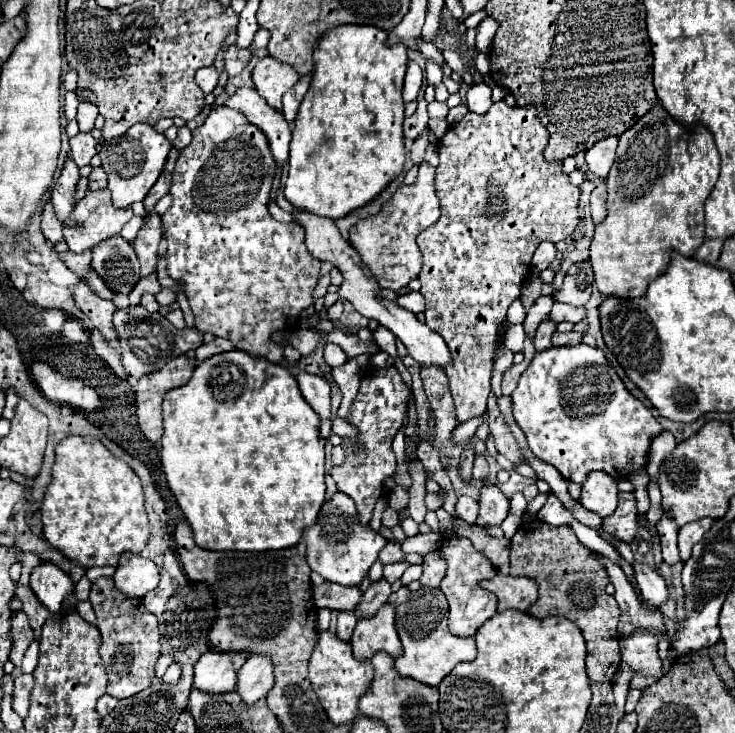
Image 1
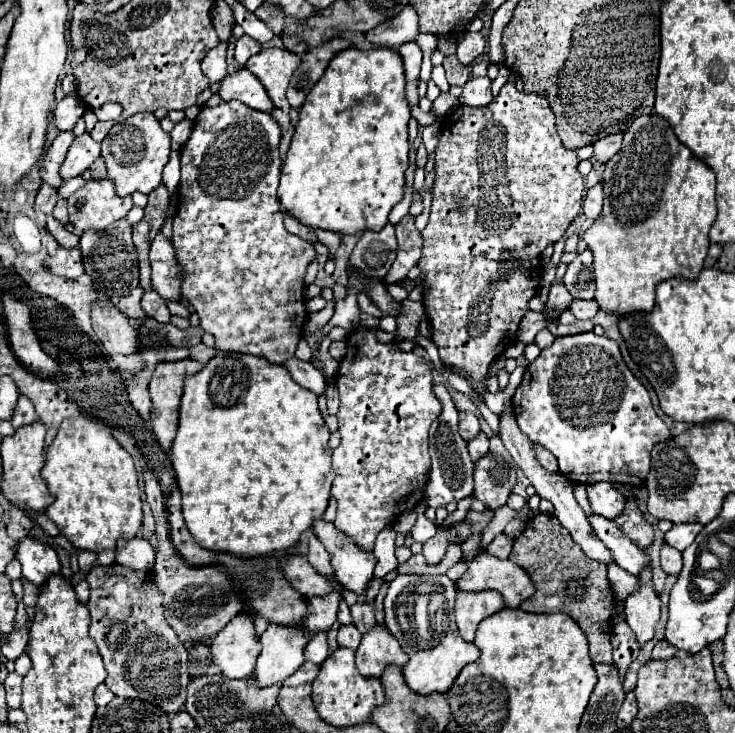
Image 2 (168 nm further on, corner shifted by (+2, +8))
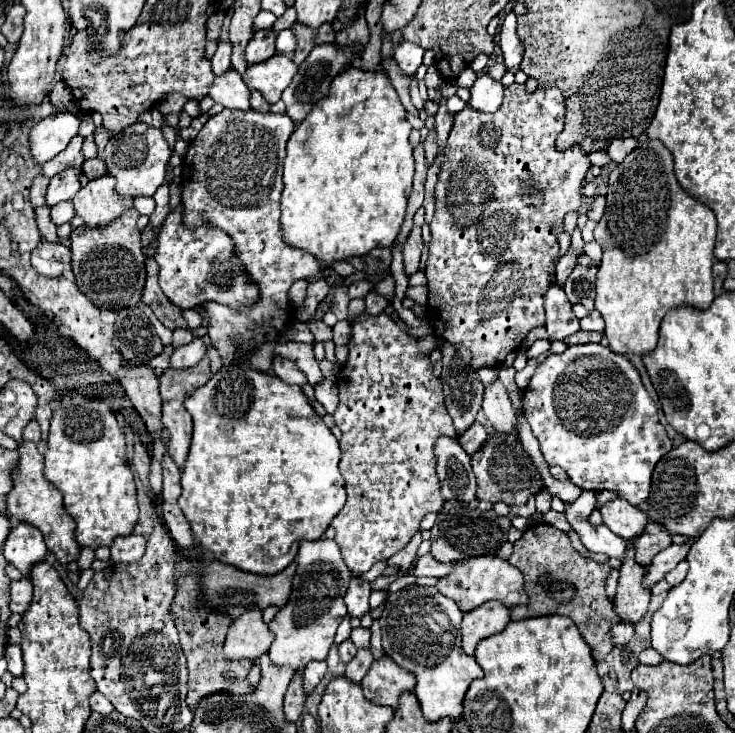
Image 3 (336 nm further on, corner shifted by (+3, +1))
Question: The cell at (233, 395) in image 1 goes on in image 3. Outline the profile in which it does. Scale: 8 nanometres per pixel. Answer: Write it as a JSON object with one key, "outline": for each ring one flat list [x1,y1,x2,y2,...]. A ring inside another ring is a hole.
{"outline":[[244,364,224,366,204,386,200,386,190,398,186,398,184,404,186,404,186,410,194,418,194,434,192,434,190,454,188,454,188,460,186,460,184,470,182,470,182,496,180,496,178,504,180,504,186,520,190,522,194,538,206,550,210,550,216,560,232,564,238,570,264,574,264,576,272,576,272,574,282,572,296,558,300,540,318,540,318,538,322,538,322,534,330,526,332,518,342,510,342,506,346,502,344,478,342,478,340,468,338,468,338,462,342,458,338,440,334,438,330,428,322,422,322,418,316,414,316,410,310,406,308,398,300,390,300,386,290,386,290,384,282,382,278,376,274,376,274,374,264,374,264,372,252,370,252,368,244,366]]}

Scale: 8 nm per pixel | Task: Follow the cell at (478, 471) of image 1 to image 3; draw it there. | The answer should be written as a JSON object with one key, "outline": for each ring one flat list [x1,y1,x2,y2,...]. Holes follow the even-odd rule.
{"outline":[[474,422,474,424,460,436,460,446,466,450,468,456,472,456,472,454,486,442,486,438,488,438,486,428,484,428,482,424]]}

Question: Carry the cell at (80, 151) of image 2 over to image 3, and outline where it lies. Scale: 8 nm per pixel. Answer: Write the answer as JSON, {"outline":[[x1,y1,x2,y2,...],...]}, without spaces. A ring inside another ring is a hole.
{"outline":[[70,168,70,170,62,170,58,176,50,178,50,186,46,190,46,206,52,208,54,204,58,204,62,200,72,200,76,196,76,192,80,190,80,182,78,182,80,174,82,174,80,168]]}

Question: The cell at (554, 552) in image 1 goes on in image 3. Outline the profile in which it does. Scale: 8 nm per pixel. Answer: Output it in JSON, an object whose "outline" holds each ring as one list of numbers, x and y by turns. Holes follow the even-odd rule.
{"outline":[[534,524,524,530,522,538,514,544,510,564,524,574,524,590,530,598,526,606,516,606,510,610,512,620,524,620,534,616,560,614,574,620,582,638,592,648,596,662,604,660,612,650,612,632,610,628,620,622,618,614,612,610,612,602,606,596,606,576,612,570,608,562,600,564,592,558,578,554,566,532,550,524]]}

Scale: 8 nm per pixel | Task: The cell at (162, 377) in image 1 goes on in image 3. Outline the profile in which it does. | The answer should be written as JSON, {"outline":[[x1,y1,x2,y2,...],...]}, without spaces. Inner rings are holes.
{"outline":[[204,356,196,366,186,368,186,370,174,370,168,368,162,376,160,376,160,394,162,394,162,424,164,428,170,430,170,456,174,458,176,466,182,470,186,456,188,456,188,448,190,448,190,440,192,440,192,416,188,414,188,410,184,408,184,398,190,396,196,388,200,388,202,384,206,384,212,378,210,374,210,358]]}

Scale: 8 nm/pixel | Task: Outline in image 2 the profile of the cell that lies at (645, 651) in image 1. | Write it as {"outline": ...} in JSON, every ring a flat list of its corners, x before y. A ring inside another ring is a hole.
{"outline":[[651,569,643,571,639,579,641,579,641,589,625,599,625,621,635,633,637,643,645,645,655,637,655,627,661,617,661,603,653,591]]}

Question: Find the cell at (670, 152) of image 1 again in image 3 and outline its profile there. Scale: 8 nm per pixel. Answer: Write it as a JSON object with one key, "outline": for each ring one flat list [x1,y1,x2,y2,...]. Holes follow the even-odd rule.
{"outline":[[642,136,638,150,610,172,606,212,596,224,594,240,604,252,596,280,596,310,606,322,604,336,616,354,654,352,660,322,676,306,710,308,716,216,678,186,672,154,662,142]]}

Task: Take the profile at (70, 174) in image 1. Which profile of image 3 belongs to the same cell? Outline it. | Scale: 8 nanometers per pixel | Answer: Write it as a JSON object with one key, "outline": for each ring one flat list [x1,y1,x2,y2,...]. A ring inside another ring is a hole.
{"outline":[[74,136,70,146,66,150,62,150,60,154,56,154,52,160,48,160,44,166,42,166,42,174,46,174,48,178,56,176,58,172,66,170,66,168,76,168,76,166,82,166,82,162,86,160,82,156,82,142,84,138,82,136]]}

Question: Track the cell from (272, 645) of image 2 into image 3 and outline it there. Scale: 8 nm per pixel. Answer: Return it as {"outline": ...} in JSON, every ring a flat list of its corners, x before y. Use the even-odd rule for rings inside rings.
{"outline":[[328,538,300,542,296,564,298,568,294,574,290,598,270,622,270,630,276,636,270,646,270,660,276,666,290,666,294,670,304,668,312,660,326,660,338,624,348,614,344,594,352,580,352,572,344,564,338,544]]}

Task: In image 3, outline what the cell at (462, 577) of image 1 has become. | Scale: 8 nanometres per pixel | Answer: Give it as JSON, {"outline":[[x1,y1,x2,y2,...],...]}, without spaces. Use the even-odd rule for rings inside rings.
{"outline":[[486,602,480,608,466,612,462,620,462,650,474,656,476,644,492,634,498,634,510,622,510,612,502,602]]}

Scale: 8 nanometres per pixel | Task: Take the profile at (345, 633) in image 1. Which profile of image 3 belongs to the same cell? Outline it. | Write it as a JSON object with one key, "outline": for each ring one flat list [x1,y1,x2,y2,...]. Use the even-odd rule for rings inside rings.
{"outline":[[348,638,348,640,344,640,344,642,338,646,338,652,340,652,340,660,348,664,348,662,356,656,358,648,356,648,356,646,354,646,354,642]]}

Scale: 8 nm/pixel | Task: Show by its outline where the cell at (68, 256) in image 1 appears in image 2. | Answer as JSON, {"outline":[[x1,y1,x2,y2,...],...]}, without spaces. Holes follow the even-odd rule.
{"outline":[[53,215,47,217,47,231,57,239,57,243,61,247,77,247,79,245,79,235,77,233,69,233]]}

